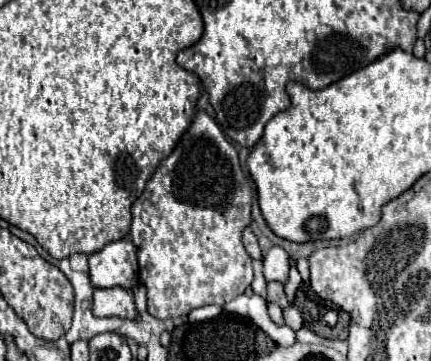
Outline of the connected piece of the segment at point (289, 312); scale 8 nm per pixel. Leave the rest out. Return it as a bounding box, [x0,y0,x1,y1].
[284,304,302,330]

